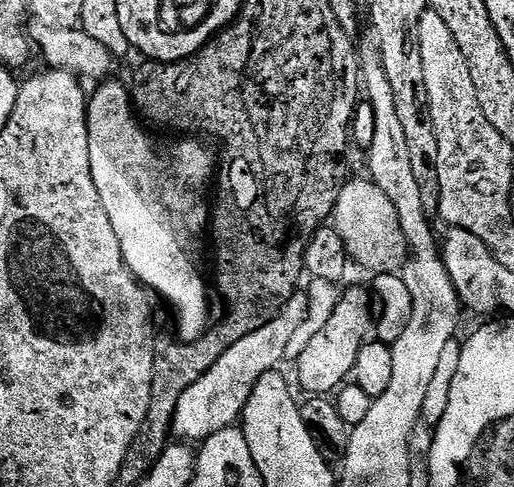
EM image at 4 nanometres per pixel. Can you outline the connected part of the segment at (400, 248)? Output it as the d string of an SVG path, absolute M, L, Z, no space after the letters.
M351 179L344 184L335 204L333 227L341 235L341 239L345 243L348 258L354 264L356 261L361 268L368 269L371 275L394 274L396 271L402 270L403 264L407 262L409 256L407 240L401 231L401 223L397 219L397 207L393 207L389 195L385 195L385 191L381 191L381 187L377 187L374 181L370 179L364 179L364 181Z

